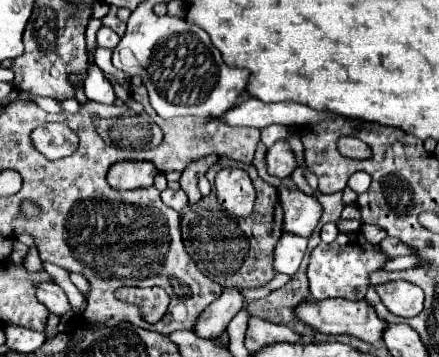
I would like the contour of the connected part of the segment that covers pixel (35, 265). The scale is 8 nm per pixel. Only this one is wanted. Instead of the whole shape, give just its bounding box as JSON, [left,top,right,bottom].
[24,247,44,273]

